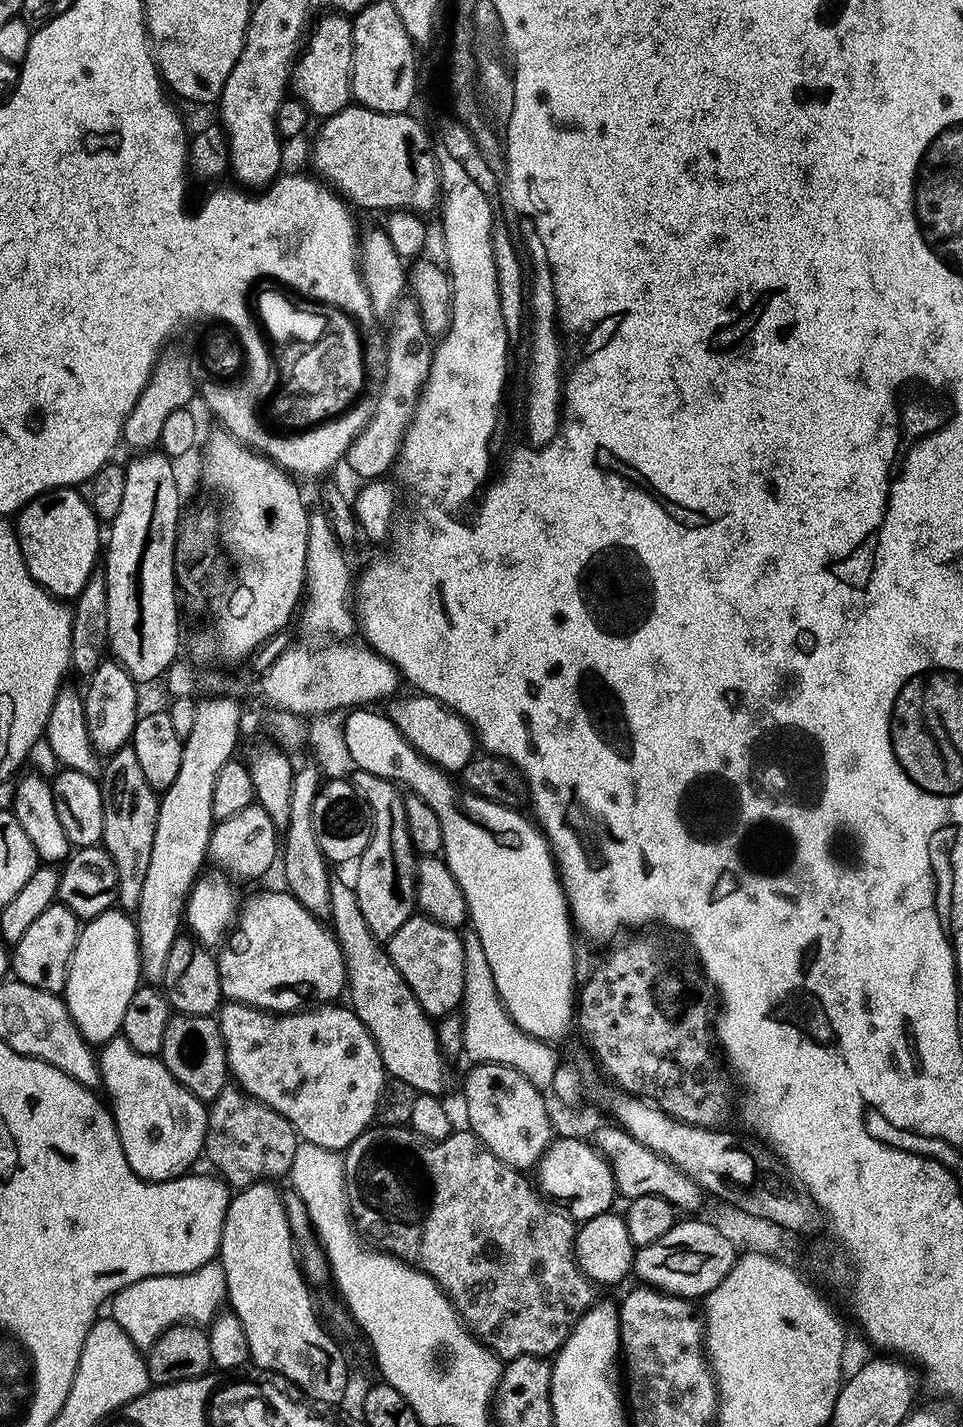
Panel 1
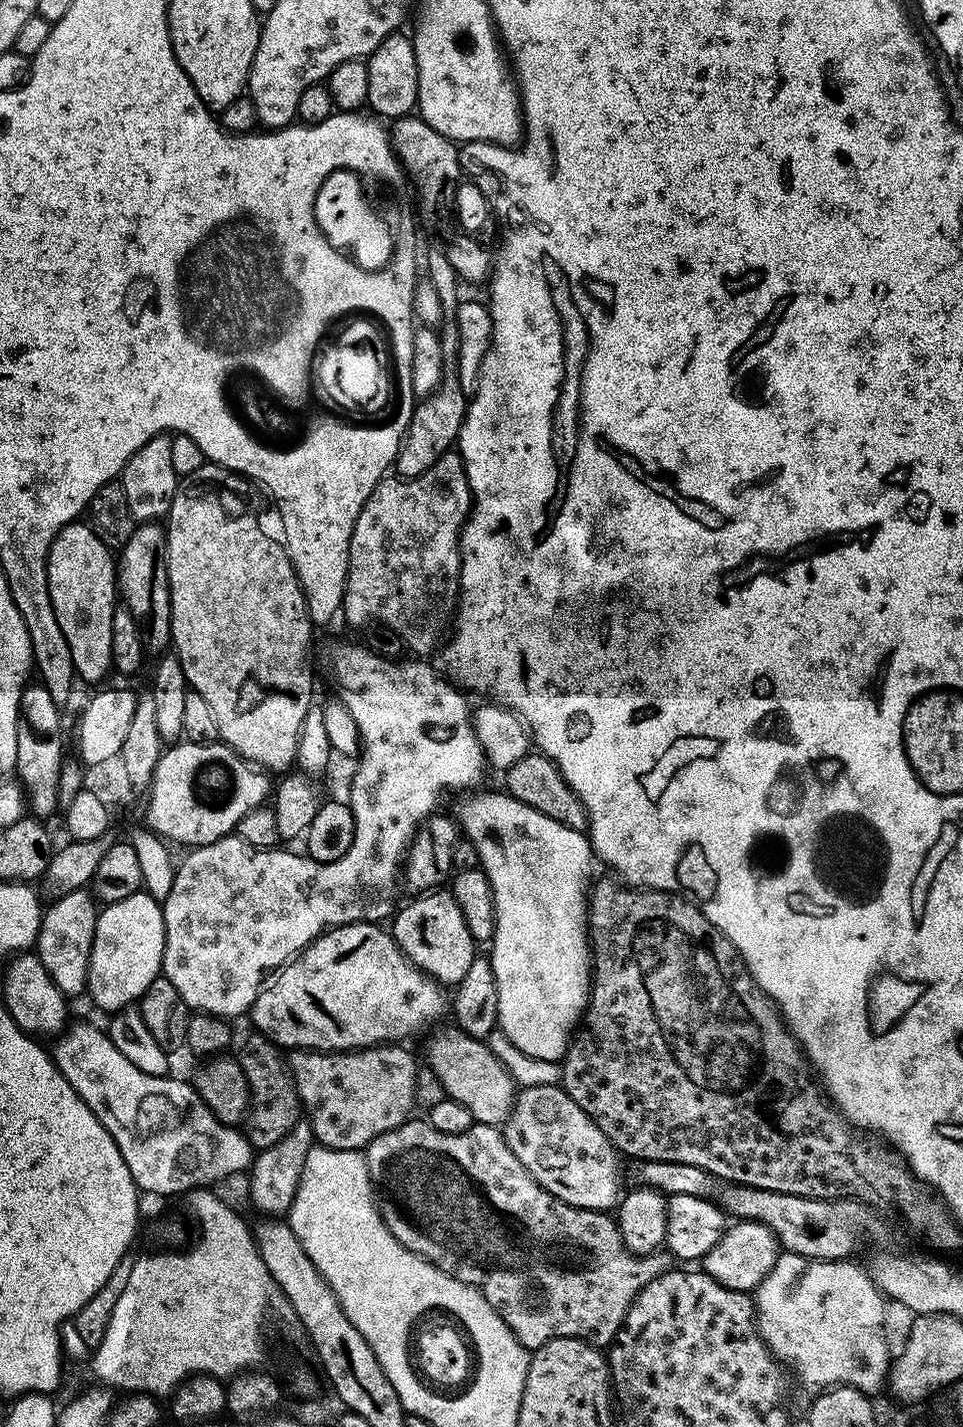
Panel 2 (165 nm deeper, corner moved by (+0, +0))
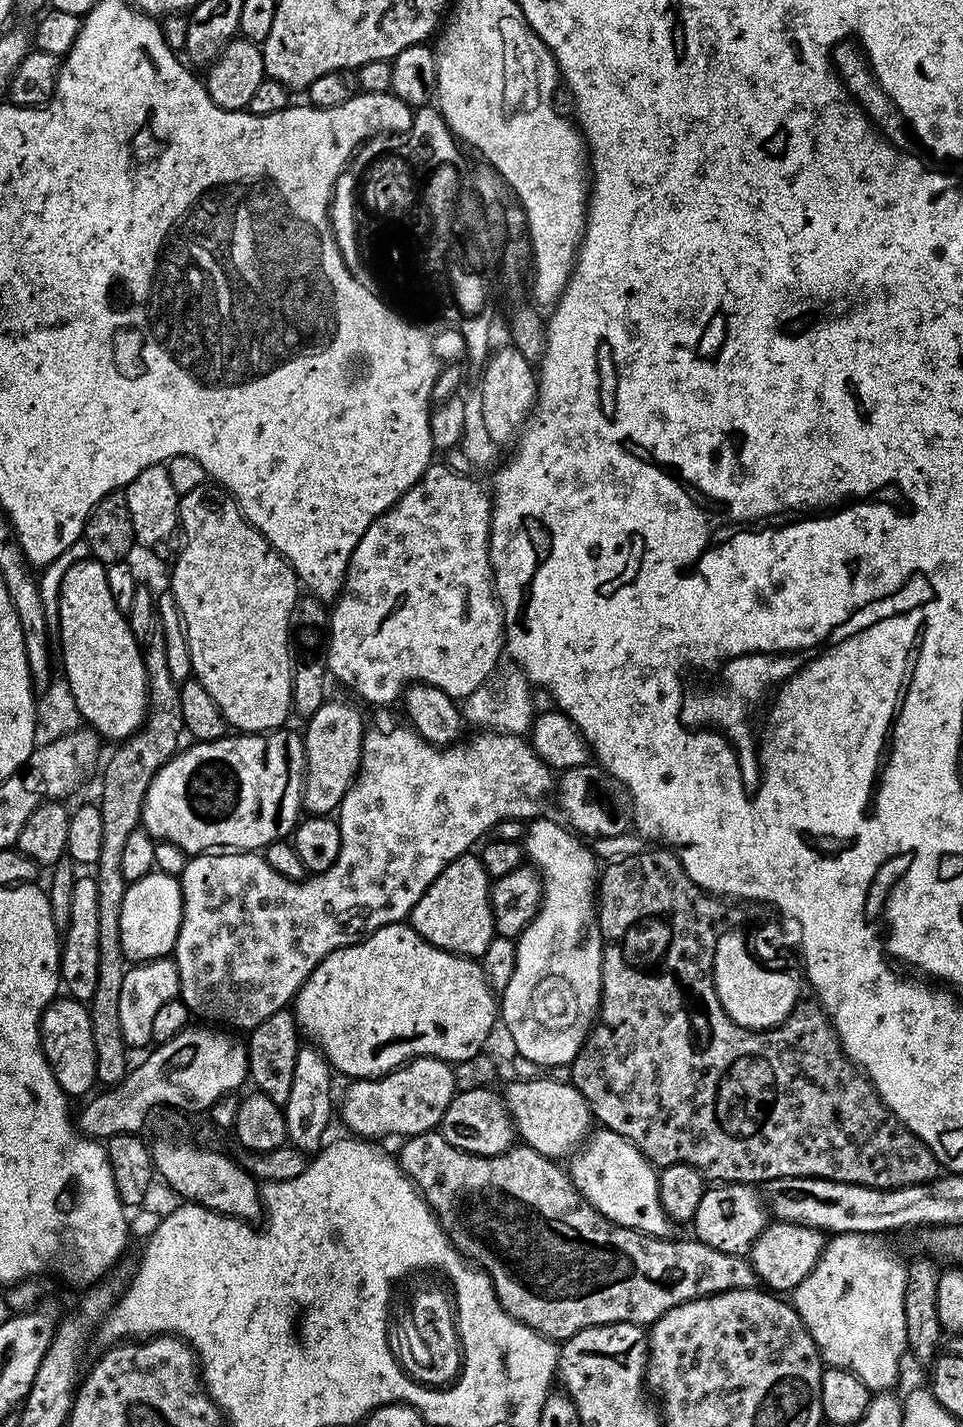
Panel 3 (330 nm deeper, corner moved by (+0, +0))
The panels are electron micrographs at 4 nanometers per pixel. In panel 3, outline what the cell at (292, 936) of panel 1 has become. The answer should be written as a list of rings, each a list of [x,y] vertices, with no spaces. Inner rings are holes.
[[[411,923],[387,924],[357,939],[350,946],[326,954],[326,958],[318,962],[310,978],[306,978],[304,985],[297,990],[294,997],[294,1017],[299,1035],[309,1045],[318,1048],[339,1075],[341,1072],[342,1075],[348,1076],[347,1078],[371,1080],[377,1076],[384,1076],[395,1068],[401,1068],[408,1061],[416,1060],[420,1056],[433,1056],[439,1060],[457,1062],[480,1054],[485,1047],[483,1044],[487,1042],[488,1035],[492,1032],[492,1027],[495,1024],[497,1027],[498,1024],[498,996],[497,993],[492,993],[490,985],[492,984],[484,969],[475,959],[455,956],[452,952],[435,948],[430,942],[426,942],[426,938],[422,938],[412,929]]]

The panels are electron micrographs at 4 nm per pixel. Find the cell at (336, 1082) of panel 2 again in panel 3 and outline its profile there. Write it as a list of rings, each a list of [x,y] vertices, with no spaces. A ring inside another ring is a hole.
[[[420,1056],[410,1060],[401,1068],[395,1068],[384,1076],[377,1076],[371,1080],[353,1079],[352,1084],[344,1092],[344,1097],[338,1100],[338,1116],[344,1119],[351,1135],[356,1138],[383,1138],[398,1136],[407,1138],[417,1136],[423,1132],[439,1129],[442,1114],[446,1114],[446,1106],[450,1106],[456,1097],[455,1074],[453,1065],[446,1060],[439,1060],[433,1056]]]

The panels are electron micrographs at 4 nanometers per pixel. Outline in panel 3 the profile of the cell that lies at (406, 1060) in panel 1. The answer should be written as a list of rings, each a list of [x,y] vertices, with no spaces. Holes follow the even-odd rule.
[[[513,1079],[502,1091],[502,1103],[515,1127],[517,1137],[527,1147],[549,1158],[567,1157],[584,1143],[594,1124],[586,1098],[570,1082],[560,1080]]]

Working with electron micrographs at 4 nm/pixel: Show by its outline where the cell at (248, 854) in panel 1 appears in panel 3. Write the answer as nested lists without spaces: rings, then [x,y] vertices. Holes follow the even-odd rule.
[[[329,699],[323,706],[317,710],[314,715],[307,717],[305,728],[302,728],[302,755],[304,757],[304,795],[302,797],[302,808],[305,813],[314,816],[326,816],[335,813],[339,809],[342,798],[346,794],[346,790],[350,790],[356,773],[360,771],[360,755],[362,754],[362,746],[364,745],[364,733],[366,731],[366,723],[364,724],[364,716],[352,704],[343,704],[340,700]]]

